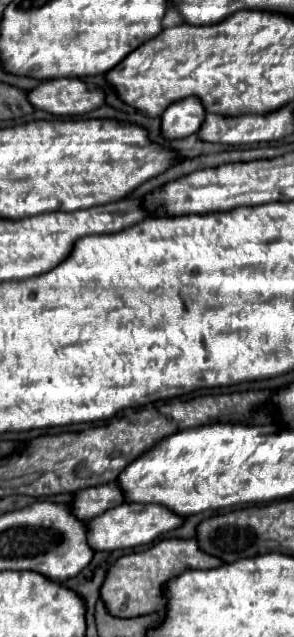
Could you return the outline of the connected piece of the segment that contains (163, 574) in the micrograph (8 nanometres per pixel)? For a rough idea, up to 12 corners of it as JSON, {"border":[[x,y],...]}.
{"border":[[161,540],[113,562],[99,596],[109,614],[163,612],[159,588],[223,562],[191,540]]}

